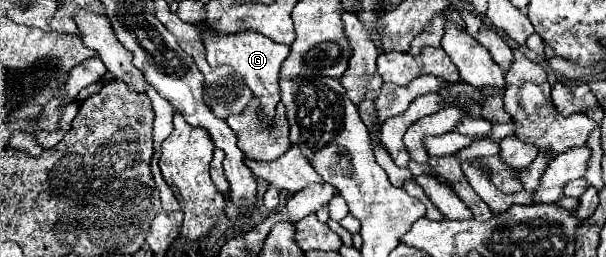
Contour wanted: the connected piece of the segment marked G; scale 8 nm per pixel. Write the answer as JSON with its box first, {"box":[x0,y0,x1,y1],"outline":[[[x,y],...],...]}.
{"box":[201,30,289,118],"outline":[[[201,30],[201,36],[203,36],[205,48],[207,48],[209,66],[217,68],[221,64],[229,64],[231,68],[235,68],[235,72],[239,72],[245,78],[245,84],[261,100],[261,106],[263,106],[263,112],[267,114],[267,118],[273,118],[275,106],[281,100],[281,96],[279,96],[279,68],[289,54],[289,46],[279,44],[279,42],[271,42],[271,38],[267,38],[259,32],[215,34],[215,32]]]}

